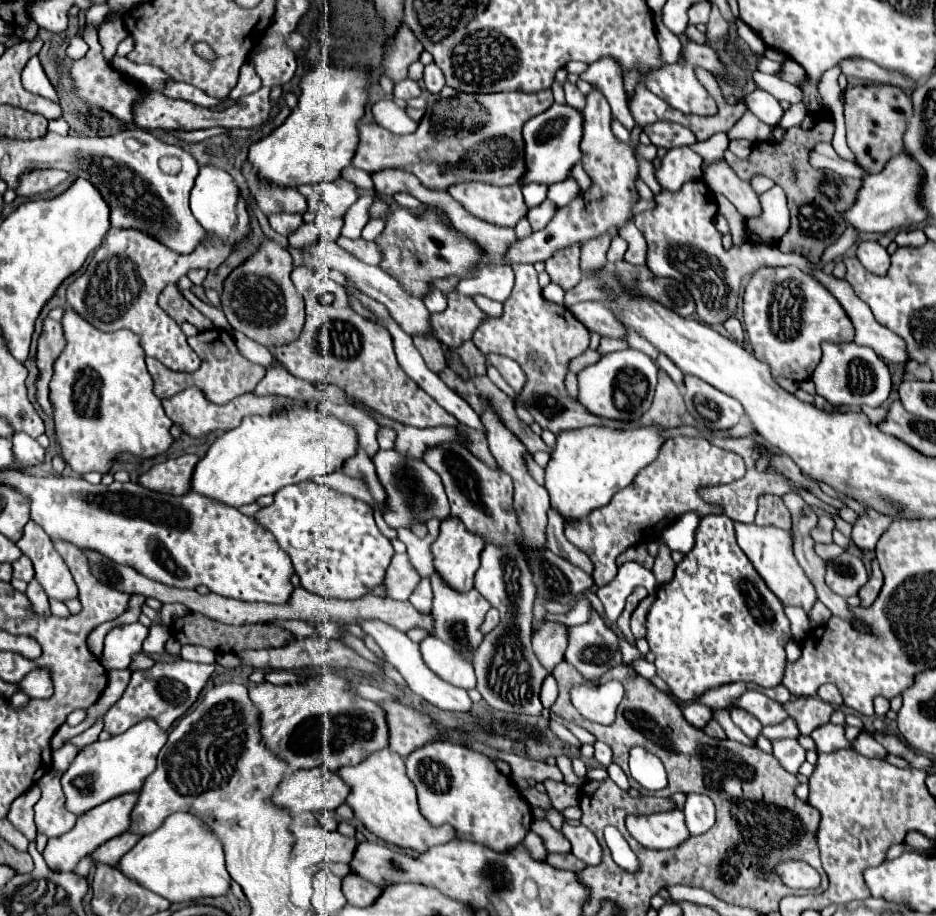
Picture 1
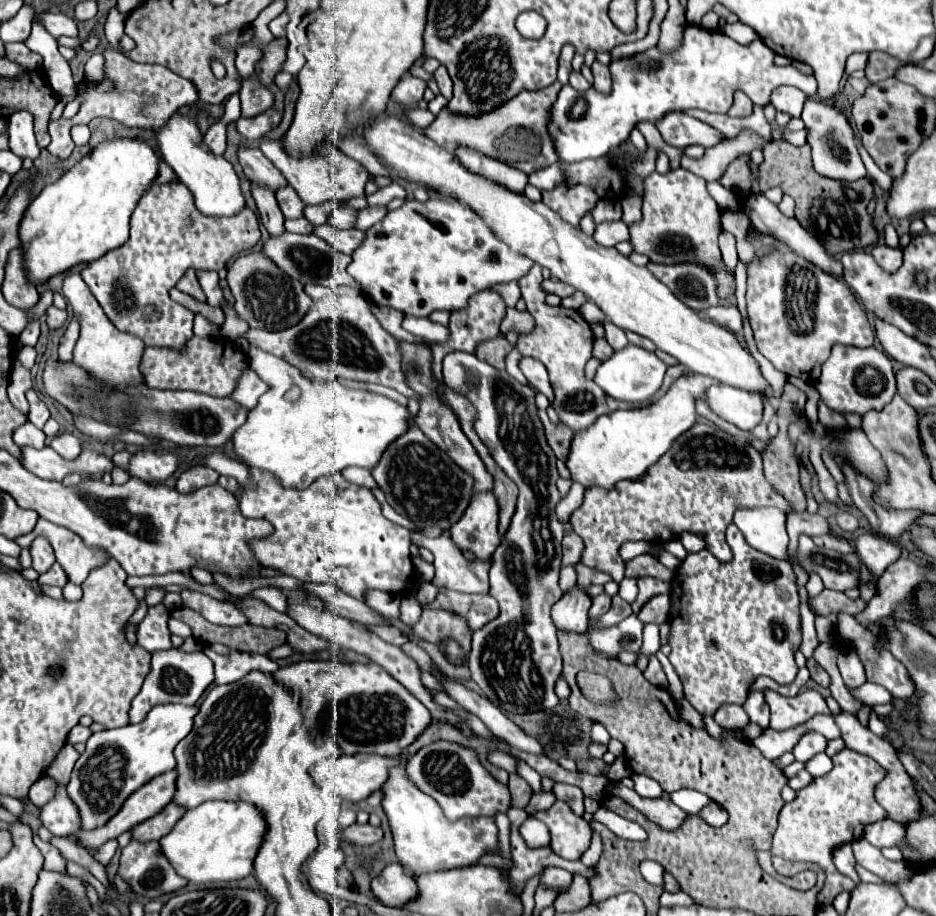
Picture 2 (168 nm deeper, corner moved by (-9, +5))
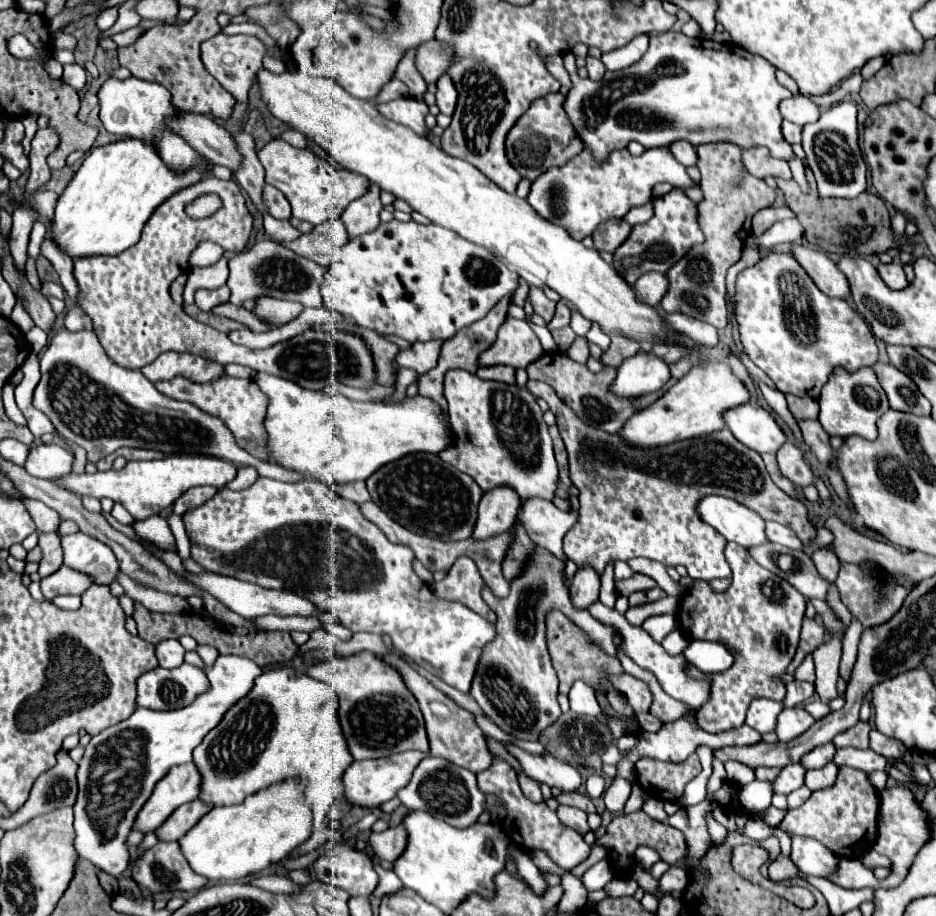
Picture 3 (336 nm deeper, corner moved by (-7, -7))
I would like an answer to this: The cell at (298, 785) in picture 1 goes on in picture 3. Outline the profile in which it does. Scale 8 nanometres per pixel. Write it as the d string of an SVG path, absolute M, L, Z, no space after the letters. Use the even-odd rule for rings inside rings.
M407 751L407 753L397 753L395 757L383 757L383 759L367 759L367 761L355 761L343 775L343 793L349 803L361 805L361 807L379 807L381 803L393 799L399 789L403 789L419 761L427 757L423 751Z

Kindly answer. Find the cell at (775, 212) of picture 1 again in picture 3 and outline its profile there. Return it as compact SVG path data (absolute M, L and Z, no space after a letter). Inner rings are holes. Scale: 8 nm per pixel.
M785 219L773 223L761 237L751 235L749 241L757 243L759 249L771 249L777 243L801 243L803 239L803 227L797 219Z

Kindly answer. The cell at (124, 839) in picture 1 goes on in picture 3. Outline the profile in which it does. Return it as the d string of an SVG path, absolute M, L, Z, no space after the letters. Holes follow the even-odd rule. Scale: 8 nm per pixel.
M191 801L175 809L171 815L155 833L161 841L179 841L207 811L211 811L213 805L207 805L205 801Z

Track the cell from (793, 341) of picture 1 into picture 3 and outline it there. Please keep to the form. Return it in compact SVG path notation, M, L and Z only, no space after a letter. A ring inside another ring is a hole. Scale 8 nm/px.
M767 253L759 263L755 263L753 267L747 267L745 271L741 271L737 275L737 291L735 291L735 321L739 325L739 339L743 343L743 349L745 353L749 355L749 359L759 367L763 369L769 379L775 383L775 387L781 391L781 393L791 393L791 395L797 395L797 397L813 397L817 399L823 385L827 383L827 377L829 373L835 369L835 367L843 367L847 369L849 373L851 371L857 371L861 367L873 367L877 363L877 341L875 341L875 335L871 333L871 327L863 321L863 317L843 299L831 299L827 295L823 295L817 285L811 281L811 277L805 273L805 269L795 261L795 257L791 257L789 253Z

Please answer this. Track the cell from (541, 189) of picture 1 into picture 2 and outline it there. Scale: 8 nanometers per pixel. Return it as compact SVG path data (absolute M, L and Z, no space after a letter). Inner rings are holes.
M551 165L549 169L543 169L543 171L529 175L529 183L533 187L537 187L539 191L545 189L545 187L555 189L555 185L559 185L563 179L565 179L565 175L561 173L561 165Z

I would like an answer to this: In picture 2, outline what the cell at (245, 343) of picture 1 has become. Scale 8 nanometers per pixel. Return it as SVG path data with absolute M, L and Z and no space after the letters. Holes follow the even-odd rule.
M249 345L249 363L271 389L235 431L233 453L249 469L273 473L279 485L305 489L317 477L343 471L349 465L371 469L387 445L407 431L407 407L383 395L349 389L337 379L309 381L293 365L255 345Z

